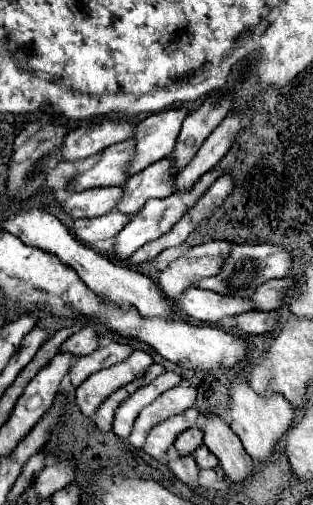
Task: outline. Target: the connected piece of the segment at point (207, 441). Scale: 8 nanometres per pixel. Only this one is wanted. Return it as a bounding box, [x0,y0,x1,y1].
[202,415,252,483]

